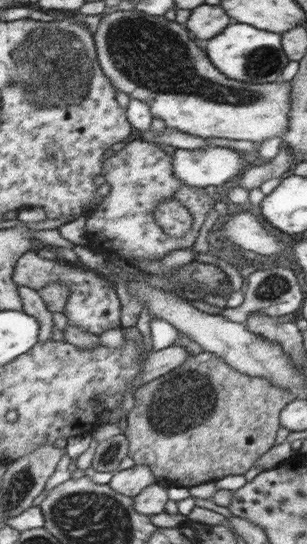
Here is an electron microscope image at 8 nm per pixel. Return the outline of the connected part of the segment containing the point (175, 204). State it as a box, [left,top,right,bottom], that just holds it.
[152,198,192,236]

